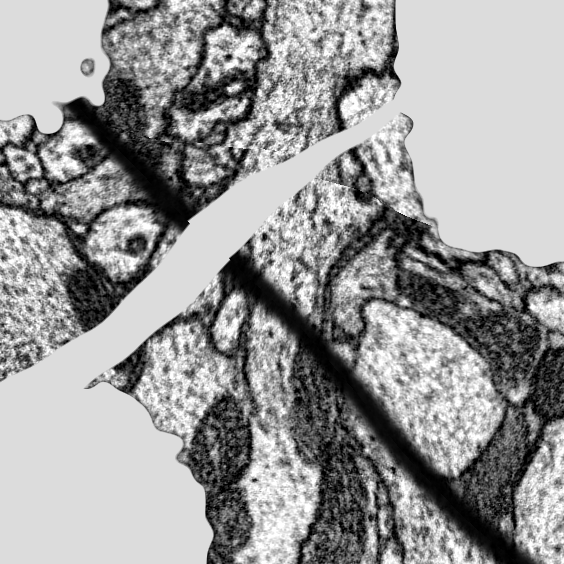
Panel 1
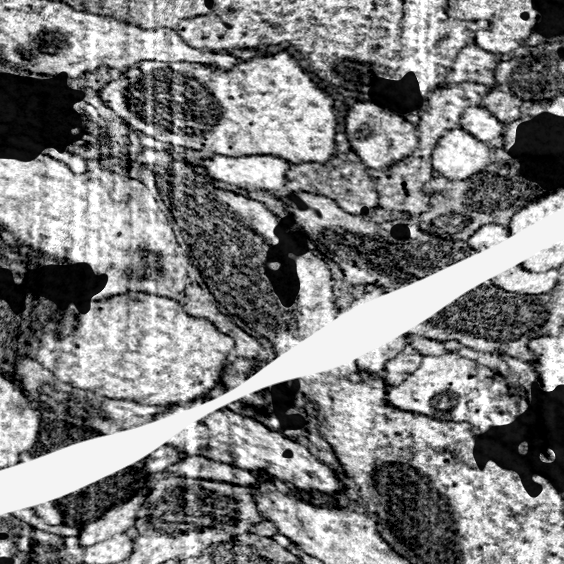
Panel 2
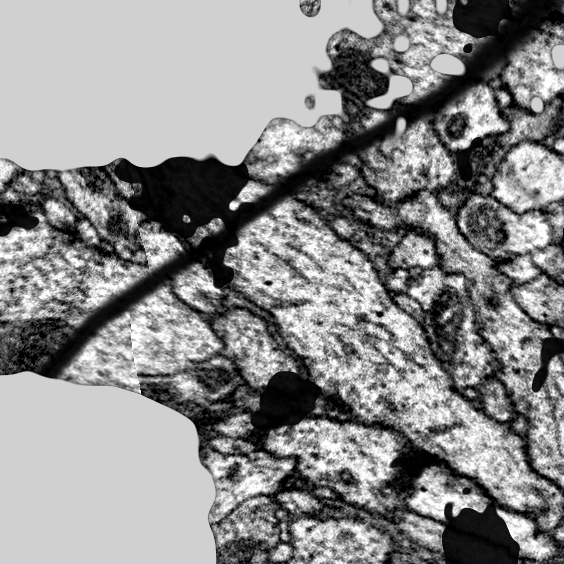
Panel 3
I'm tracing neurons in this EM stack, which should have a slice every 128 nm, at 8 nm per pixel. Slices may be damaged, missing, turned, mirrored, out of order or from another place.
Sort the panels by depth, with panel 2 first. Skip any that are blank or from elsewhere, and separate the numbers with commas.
2, 1, 3

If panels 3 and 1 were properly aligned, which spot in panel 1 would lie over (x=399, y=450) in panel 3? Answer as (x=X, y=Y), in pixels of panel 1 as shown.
(x=342, y=57)

